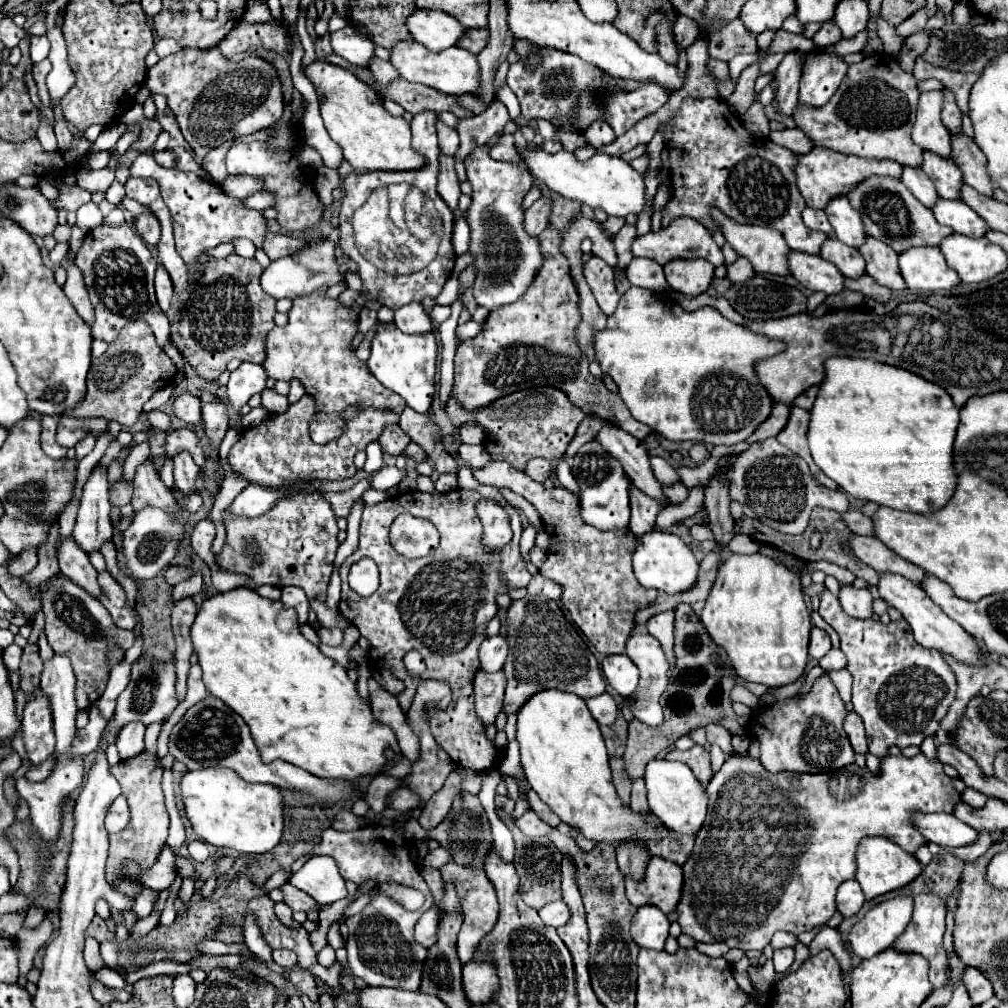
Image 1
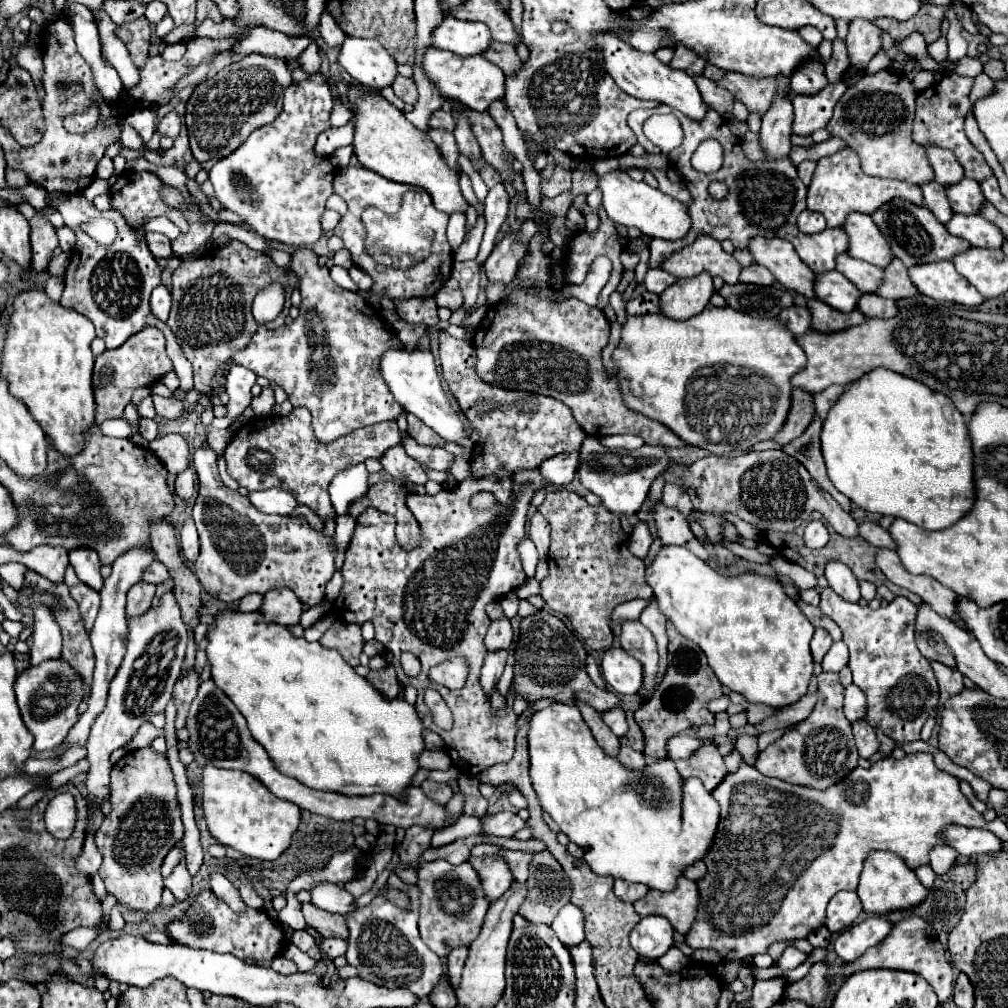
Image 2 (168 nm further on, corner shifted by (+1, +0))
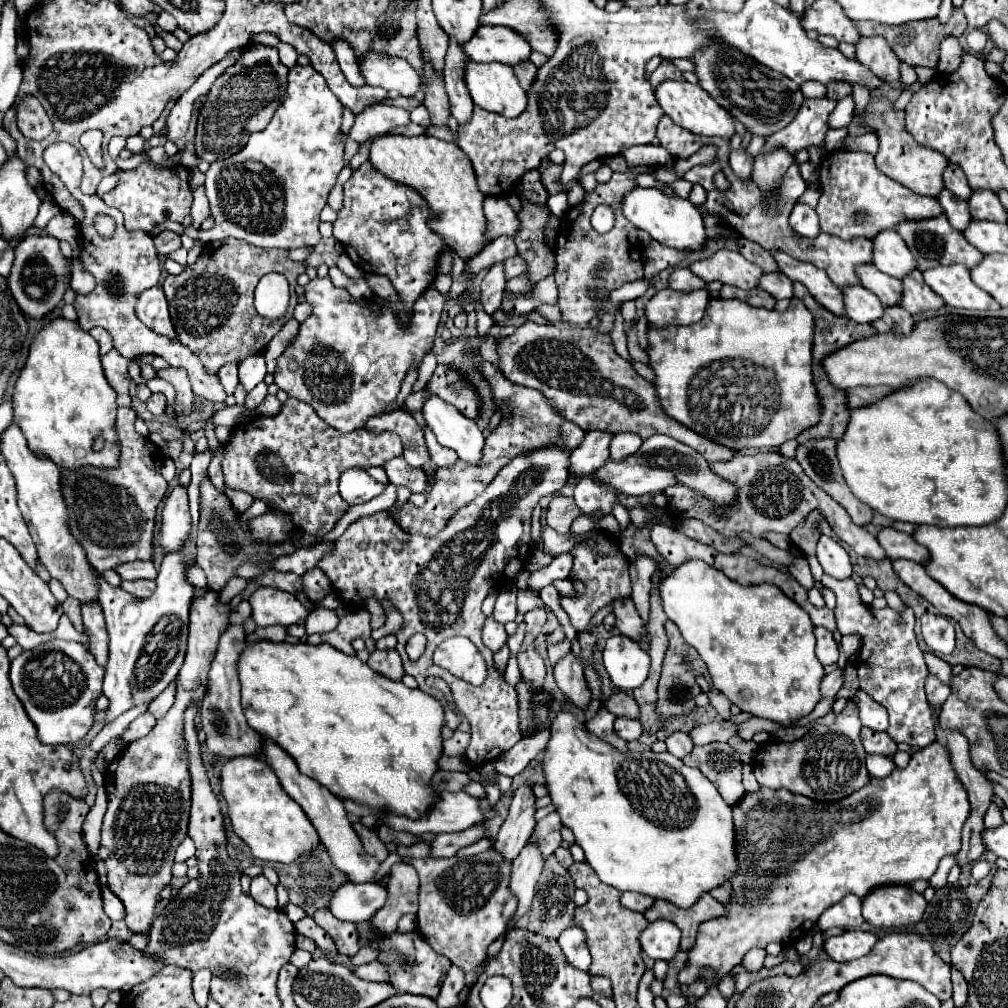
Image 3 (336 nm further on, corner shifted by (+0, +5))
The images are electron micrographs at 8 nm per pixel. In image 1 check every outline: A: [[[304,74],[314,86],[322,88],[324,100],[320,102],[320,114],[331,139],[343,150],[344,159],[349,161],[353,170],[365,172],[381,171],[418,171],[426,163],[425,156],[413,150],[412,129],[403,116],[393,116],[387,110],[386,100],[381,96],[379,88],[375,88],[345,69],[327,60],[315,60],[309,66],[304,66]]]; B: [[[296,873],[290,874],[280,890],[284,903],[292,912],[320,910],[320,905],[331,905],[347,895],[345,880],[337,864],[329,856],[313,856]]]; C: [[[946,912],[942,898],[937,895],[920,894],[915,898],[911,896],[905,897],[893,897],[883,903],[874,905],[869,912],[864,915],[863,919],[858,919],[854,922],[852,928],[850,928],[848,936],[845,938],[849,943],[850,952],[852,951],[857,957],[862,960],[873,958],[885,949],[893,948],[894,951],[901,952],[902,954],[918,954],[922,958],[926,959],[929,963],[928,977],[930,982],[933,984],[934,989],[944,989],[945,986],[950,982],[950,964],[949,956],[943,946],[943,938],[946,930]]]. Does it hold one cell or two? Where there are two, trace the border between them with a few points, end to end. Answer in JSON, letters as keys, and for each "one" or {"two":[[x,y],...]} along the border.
{"A":"one","B":{"two":[[288,882],[304,892],[320,904]]},"C":{"two":[[913,898],[910,918],[893,940],[892,947]]}}

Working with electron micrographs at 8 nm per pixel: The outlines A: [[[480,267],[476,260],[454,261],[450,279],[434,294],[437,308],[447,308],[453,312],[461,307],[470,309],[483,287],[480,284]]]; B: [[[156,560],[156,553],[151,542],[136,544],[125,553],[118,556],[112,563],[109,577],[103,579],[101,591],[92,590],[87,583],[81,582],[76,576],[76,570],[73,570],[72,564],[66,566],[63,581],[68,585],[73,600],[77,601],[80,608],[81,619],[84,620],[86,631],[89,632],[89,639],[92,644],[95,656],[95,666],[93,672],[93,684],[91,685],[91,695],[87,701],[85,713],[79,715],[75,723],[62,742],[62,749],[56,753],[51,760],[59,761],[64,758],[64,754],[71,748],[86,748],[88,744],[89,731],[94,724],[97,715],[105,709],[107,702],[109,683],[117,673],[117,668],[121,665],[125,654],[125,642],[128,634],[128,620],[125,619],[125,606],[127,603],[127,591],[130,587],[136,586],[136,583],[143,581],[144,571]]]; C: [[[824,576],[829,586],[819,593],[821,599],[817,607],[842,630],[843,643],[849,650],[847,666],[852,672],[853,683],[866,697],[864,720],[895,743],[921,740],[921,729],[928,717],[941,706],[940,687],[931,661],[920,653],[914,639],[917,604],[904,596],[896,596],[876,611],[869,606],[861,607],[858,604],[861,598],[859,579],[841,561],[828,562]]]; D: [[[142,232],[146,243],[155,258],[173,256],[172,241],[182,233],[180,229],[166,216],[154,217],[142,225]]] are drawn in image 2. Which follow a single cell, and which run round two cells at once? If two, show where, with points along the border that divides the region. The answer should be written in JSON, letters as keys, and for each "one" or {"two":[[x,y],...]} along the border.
{"A":{"two":[[450,276],[459,285],[463,307]]},"B":{"two":[[100,592],[100,603],[89,631]]},"C":{"two":[[829,585],[842,598],[849,602],[857,603]]},"D":{"two":[[143,233],[150,230],[161,232],[171,242]]}}

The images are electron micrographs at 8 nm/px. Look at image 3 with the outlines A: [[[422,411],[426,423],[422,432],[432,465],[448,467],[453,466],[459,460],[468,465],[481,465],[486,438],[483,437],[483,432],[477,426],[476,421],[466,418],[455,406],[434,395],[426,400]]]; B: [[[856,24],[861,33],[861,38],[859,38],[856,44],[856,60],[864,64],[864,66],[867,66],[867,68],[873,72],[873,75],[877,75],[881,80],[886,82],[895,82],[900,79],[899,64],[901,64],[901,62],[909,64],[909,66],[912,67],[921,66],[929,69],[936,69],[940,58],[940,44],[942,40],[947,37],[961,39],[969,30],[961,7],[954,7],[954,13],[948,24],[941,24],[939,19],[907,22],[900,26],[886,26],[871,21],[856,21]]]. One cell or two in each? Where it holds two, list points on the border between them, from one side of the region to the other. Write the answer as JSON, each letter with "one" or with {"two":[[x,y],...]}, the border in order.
{"A":{"two":[[427,424],[435,438],[442,445],[449,447],[459,459]]},"B":{"two":[[861,37],[863,35],[880,35],[900,62]]}}

